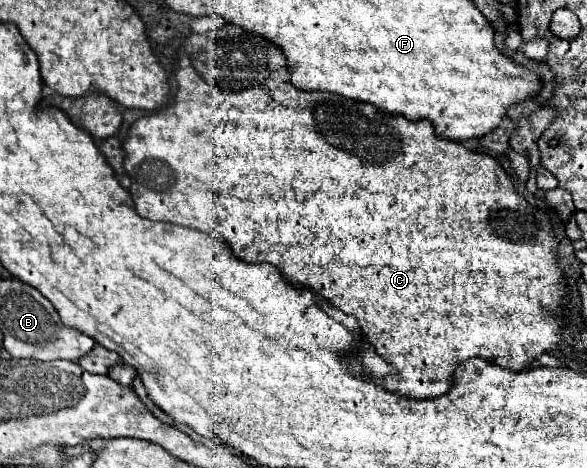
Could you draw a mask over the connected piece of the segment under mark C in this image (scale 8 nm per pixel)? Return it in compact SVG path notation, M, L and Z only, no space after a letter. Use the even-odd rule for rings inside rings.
M226 24L208 34L192 34L186 38L186 42L182 42L180 50L186 50L184 54L188 62L174 73L178 84L174 100L158 112L138 118L130 126L128 138L122 145L126 152L124 170L134 180L130 184L130 194L134 198L134 208L138 198L138 214L142 218L196 228L212 236L218 236L220 232L238 260L268 262L280 270L286 282L294 286L306 286L320 294L334 308L354 316L358 320L362 338L374 346L380 358L398 370L396 374L387 375L376 382L384 390L404 398L434 398L446 394L456 366L468 358L484 358L492 364L518 372L524 370L538 354L550 352L556 346L558 334L562 330L562 318L556 316L556 310L564 306L564 298L568 294L564 288L562 268L554 254L558 248L558 240L554 236L556 232L548 216L534 210L516 192L512 178L504 172L496 158L472 152L446 138L438 138L426 120L410 122L400 114L388 114L372 104L356 102L332 92L298 90L290 84L286 56L280 54L272 42L266 42L258 34L250 34L238 26ZM218 46L222 58L222 104L232 104L224 108L222 120L218 120Z

